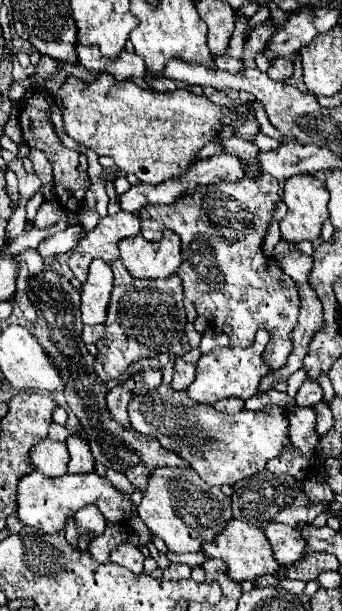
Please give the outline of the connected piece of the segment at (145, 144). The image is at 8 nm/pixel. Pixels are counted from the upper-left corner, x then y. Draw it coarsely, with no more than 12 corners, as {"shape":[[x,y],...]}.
{"shape":[[108,71],[68,77],[64,131],[150,185],[184,175],[254,115]]}

